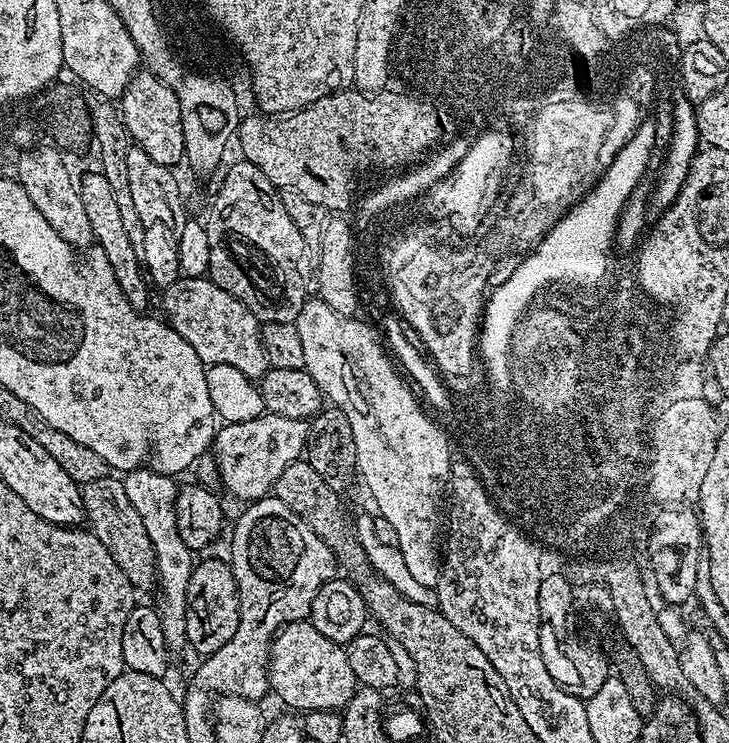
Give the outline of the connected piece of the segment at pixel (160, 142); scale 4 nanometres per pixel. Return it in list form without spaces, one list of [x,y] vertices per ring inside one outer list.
[[[147,70],[137,71],[118,100],[119,114],[128,130],[131,143],[146,150],[154,162],[175,169],[183,161],[182,117],[174,90]]]

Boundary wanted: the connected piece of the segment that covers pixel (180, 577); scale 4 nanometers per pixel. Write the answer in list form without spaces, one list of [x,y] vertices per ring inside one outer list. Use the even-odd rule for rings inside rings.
[[[151,466],[135,468],[133,472],[123,477],[122,483],[126,490],[126,498],[138,510],[142,517],[142,526],[146,526],[146,534],[150,534],[152,549],[156,555],[156,579],[160,588],[160,601],[155,601],[154,607],[160,615],[162,634],[166,638],[169,649],[184,648],[188,643],[186,638],[186,618],[188,617],[188,587],[190,574],[194,567],[193,549],[182,542],[182,534],[178,534],[178,518],[176,517],[177,481],[156,471]]]

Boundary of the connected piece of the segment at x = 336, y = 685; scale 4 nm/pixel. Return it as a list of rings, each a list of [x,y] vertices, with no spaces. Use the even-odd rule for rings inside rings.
[[[308,620],[284,625],[272,640],[268,655],[268,682],[274,696],[276,692],[282,703],[292,707],[289,709],[304,714],[342,710],[358,687],[354,670],[350,670],[350,662],[346,662],[344,649],[345,645],[330,642],[326,634],[314,630]]]

